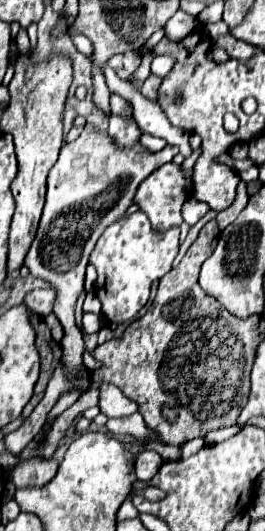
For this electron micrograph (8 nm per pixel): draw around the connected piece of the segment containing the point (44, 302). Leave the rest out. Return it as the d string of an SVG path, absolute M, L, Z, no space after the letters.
M45 288L45 290L33 290L25 296L25 306L33 312L37 312L39 316L47 316L53 310L53 290Z

